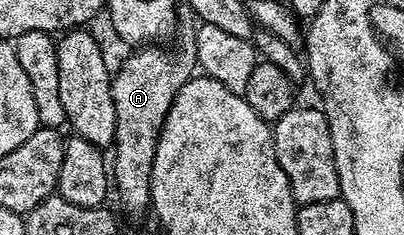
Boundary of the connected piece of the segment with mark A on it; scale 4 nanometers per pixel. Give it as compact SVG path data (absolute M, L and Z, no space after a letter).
M181 19L178 24L178 31L175 33L174 41L176 45L173 48L164 48L168 46L140 46L135 49L133 56L128 56L120 64L120 69L115 69L112 78L112 97L114 98L114 114L116 115L116 142L114 151L110 156L110 180L114 185L114 196L120 199L120 204L124 207L124 212L128 216L140 216L145 211L149 211L152 203L152 163L154 162L154 154L158 150L158 138L160 137L160 128L164 125L166 114L170 110L170 106L174 102L174 98L178 94L178 90L182 90L182 86L186 86L186 82L192 79L194 73L197 71L198 65L196 63L196 33L194 31L194 24L191 19Z

